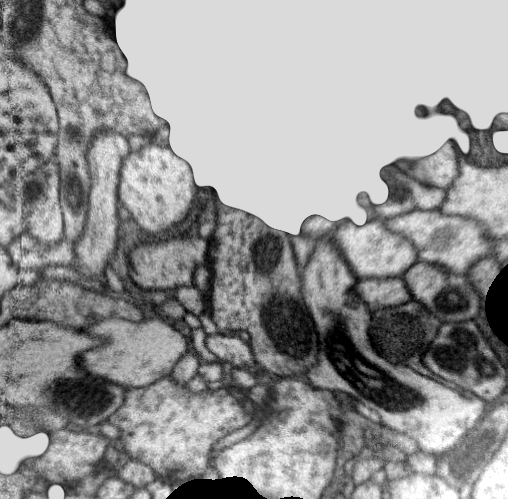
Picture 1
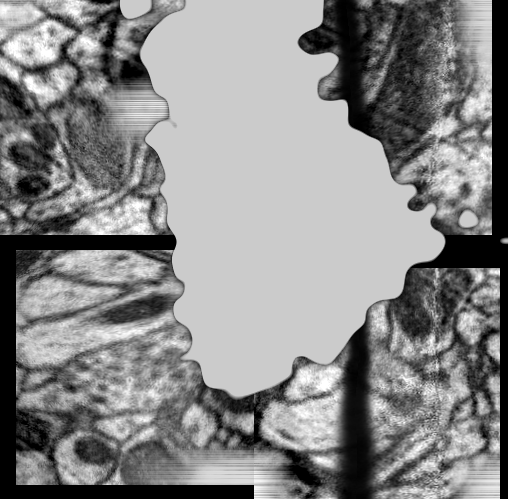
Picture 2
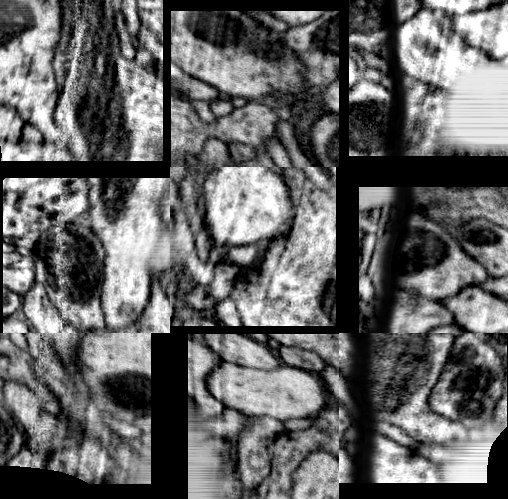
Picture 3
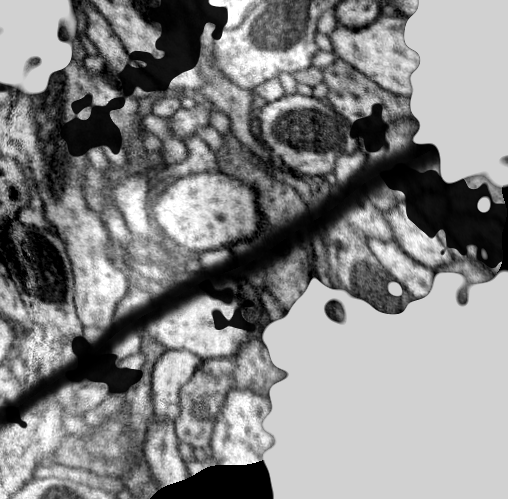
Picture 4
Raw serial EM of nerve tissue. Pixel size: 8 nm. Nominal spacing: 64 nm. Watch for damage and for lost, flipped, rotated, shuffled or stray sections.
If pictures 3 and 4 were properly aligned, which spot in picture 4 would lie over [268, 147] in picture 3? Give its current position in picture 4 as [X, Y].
[209, 145]

